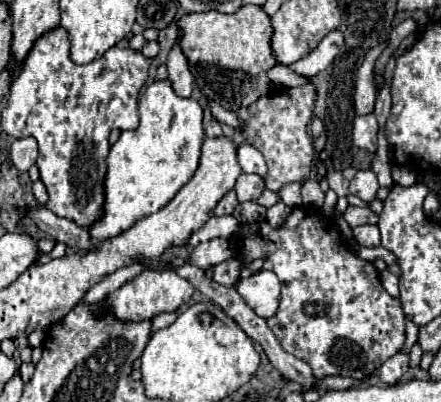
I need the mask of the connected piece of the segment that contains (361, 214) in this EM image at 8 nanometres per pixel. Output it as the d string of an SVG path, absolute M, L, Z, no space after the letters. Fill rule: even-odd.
M347 207L347 211L345 211L345 221L351 225L351 227L357 227L357 225L367 225L367 223L371 223L371 225L377 225L377 219L379 219L379 215L377 213L373 213L369 207Z

